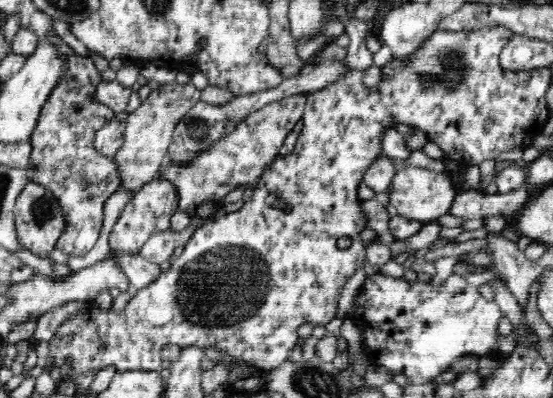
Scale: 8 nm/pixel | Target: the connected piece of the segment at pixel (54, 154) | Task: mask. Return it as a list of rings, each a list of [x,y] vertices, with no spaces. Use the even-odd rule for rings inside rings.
[[[55,29],[48,32],[48,42],[64,55],[64,72],[56,88],[52,89],[32,132],[29,142],[33,150],[25,170],[30,181],[46,187],[60,203],[66,229],[56,248],[68,255],[84,256],[99,238],[104,201],[119,190],[122,183],[116,158],[106,157],[96,150],[96,132],[115,119],[116,114],[108,105],[96,101],[96,92],[100,84],[112,82],[116,72],[109,68],[98,73],[92,59],[74,52]]]

